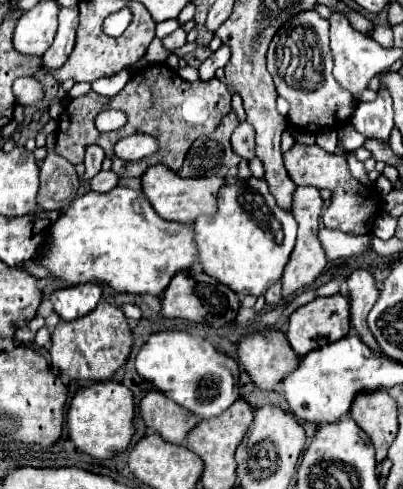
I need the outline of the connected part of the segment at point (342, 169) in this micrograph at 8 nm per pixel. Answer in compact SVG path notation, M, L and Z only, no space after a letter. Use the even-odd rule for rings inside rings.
M294 144L294 148L284 154L284 164L286 164L288 176L292 178L294 184L328 188L332 192L331 206L322 215L326 228L342 230L346 234L370 234L372 232L372 224L374 224L374 220L378 216L378 210L382 212L382 198L376 192L376 188L366 186L360 180L352 178L350 170L348 170L348 164L346 164L346 158L344 158L342 152L328 154L316 144L314 146Z

